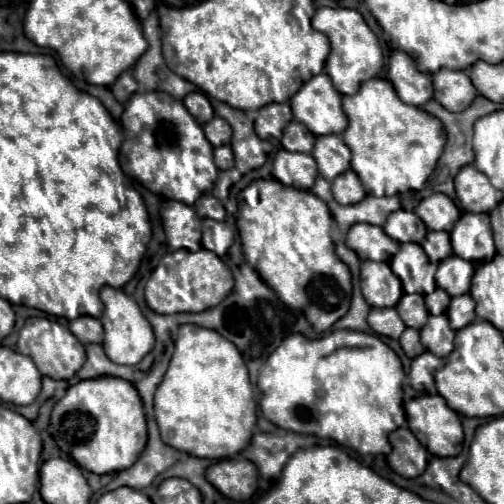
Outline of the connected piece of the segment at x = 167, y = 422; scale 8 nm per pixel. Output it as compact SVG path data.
M182 325L168 371L156 389L154 411L162 441L204 459L228 459L246 449L256 425L256 399L236 345L212 329Z

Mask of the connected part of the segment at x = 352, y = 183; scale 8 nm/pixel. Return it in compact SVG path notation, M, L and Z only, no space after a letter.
M348 169L348 173L342 173L332 181L332 195L336 201L340 201L340 205L352 205L356 201L362 201L366 197L366 191L356 173Z

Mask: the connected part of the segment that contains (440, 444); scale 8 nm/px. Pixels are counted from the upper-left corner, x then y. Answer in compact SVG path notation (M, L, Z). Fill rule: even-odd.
M440 395L414 397L412 401L408 401L404 405L404 411L406 411L406 419L410 430L420 444L427 451L430 451L432 455L436 455L436 457L452 457L452 455L458 455L462 451L464 433L462 433L460 415L456 411L448 409L444 397L440 397Z

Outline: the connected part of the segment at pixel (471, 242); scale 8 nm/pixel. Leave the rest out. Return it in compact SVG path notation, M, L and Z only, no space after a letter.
M464 213L452 233L454 255L466 261L490 261L496 255L494 233L486 213Z

